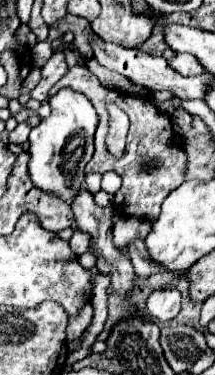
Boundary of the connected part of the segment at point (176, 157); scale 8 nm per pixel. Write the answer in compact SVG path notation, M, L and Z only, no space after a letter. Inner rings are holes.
M75 66L67 72L67 76L63 76L63 80L59 80L59 84L55 84L55 88L51 88L49 96L55 96L55 92L59 92L61 88L71 88L73 92L83 92L93 108L99 114L99 128L95 132L95 154L91 158L91 162L87 164L87 172L109 172L115 170L119 172L119 176L123 178L121 188L115 194L115 210L123 216L133 216L133 218L141 218L141 220L155 220L159 216L159 208L161 202L165 200L167 194L171 194L185 176L185 152L183 148L173 144L173 126L169 116L161 114L149 100L141 100L137 96L131 94L121 94L117 90L105 88L87 68ZM107 102L115 102L119 108L123 108L131 120L129 126L129 134L127 134L127 148L125 154L121 158L115 158L107 152L105 148L105 136L107 136L107 128L109 128L109 114L105 104Z

